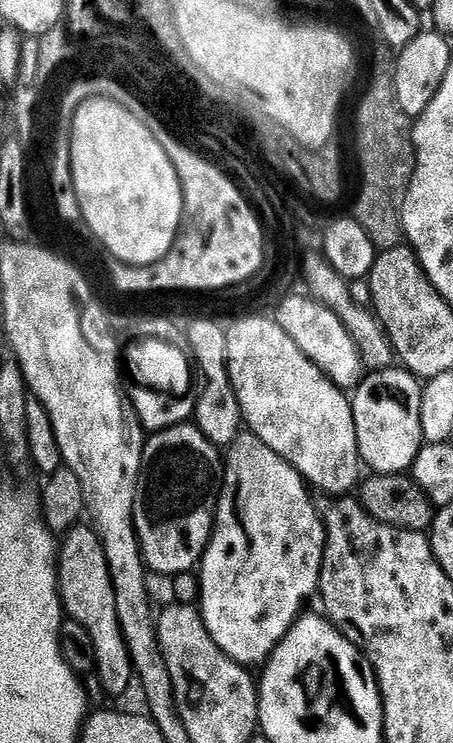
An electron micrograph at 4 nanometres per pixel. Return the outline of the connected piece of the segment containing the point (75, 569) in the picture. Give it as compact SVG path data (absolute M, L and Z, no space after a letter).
M72 530L67 533L66 539L68 541L65 544L63 541L58 558L62 605L65 613L71 619L73 617L78 620L90 632L90 638L96 652L96 670L103 688L112 696L120 696L127 692L132 682L132 676L134 676L134 669L129 648L121 628L121 621L119 620L114 582L97 533L92 530L89 530L89 532L80 531Z

